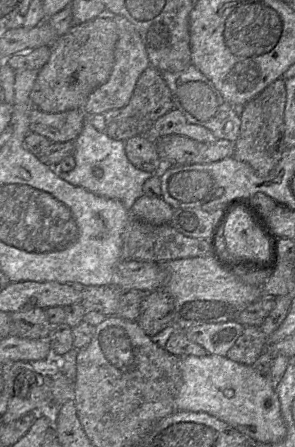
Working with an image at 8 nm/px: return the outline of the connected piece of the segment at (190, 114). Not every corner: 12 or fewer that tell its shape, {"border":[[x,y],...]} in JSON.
{"border":[[190,64],[161,74],[173,109],[217,140],[235,142],[240,117]]}

